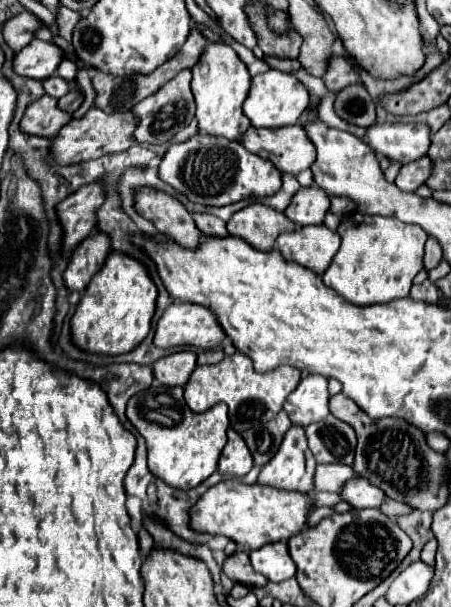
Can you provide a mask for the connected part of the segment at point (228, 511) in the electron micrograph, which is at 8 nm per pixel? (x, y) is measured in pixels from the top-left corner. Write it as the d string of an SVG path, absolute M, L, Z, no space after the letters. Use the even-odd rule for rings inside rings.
M228 479L210 487L204 497L198 499L188 513L188 525L198 533L224 535L238 545L258 549L272 541L288 541L292 535L300 533L306 525L310 505L310 495L300 497L300 493L280 493L278 489L268 489L266 485L246 485Z

